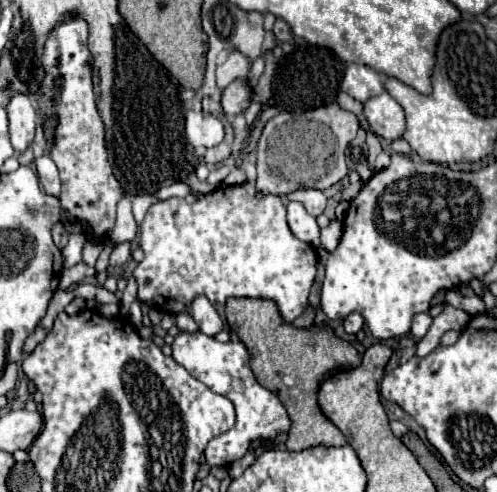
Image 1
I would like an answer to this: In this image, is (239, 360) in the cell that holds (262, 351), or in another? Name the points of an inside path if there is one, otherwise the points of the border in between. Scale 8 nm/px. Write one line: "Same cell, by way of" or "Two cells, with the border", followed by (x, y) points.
Two cells, with the border (240, 341), (243, 342), (249, 351), (250, 367), (257, 382), (279, 397), (279, 400), (281, 400), (289, 413), (289, 418), (292, 422), (291, 426)

